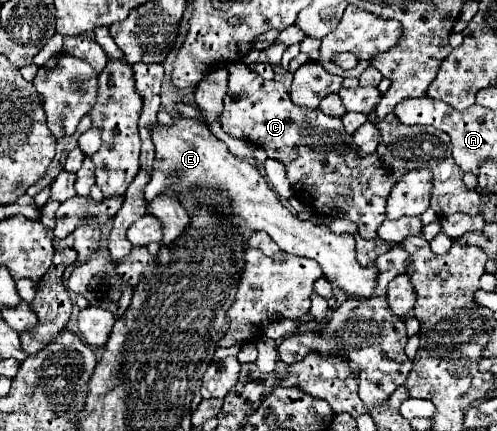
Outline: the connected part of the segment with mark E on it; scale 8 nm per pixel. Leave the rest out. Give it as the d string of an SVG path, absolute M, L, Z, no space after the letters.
M173 117L171 125L155 123L151 129L151 141L155 145L155 165L153 177L145 187L145 199L151 201L153 197L165 193L165 189L173 189L175 195L181 199L193 187L215 187L225 191L231 197L233 215L243 217L251 229L265 231L269 237L291 255L301 255L315 259L325 277L331 281L333 287L341 287L347 295L357 299L367 299L373 295L377 269L375 265L361 267L355 259L355 239L351 235L335 235L327 225L313 225L311 221L299 221L291 215L279 201L277 193L265 181L257 167L249 165L233 157L223 141L219 141L199 119L189 117Z

